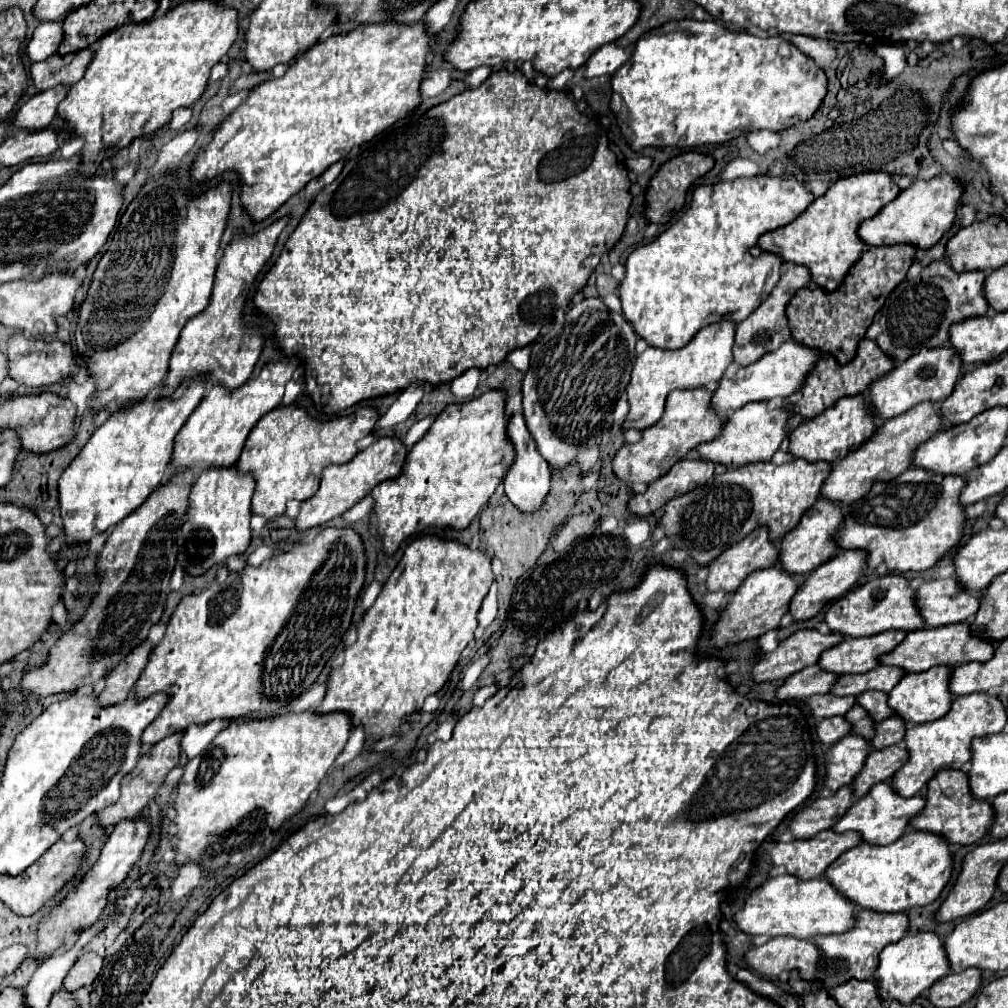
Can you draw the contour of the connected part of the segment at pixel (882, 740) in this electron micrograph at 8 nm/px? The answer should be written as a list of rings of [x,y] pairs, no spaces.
[[[889,717],[879,723],[875,723],[875,737],[871,739],[873,749],[883,749],[889,745],[897,745],[903,741],[905,735],[905,723],[899,717]]]

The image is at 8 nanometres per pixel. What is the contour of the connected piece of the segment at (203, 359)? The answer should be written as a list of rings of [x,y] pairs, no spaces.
[[[279,219],[277,223],[273,223],[271,227],[263,229],[261,233],[253,237],[235,235],[233,241],[225,247],[223,259],[215,273],[213,293],[211,293],[207,311],[201,311],[199,315],[189,319],[187,325],[183,327],[179,335],[179,343],[175,345],[171,353],[169,373],[165,383],[161,385],[159,397],[169,397],[183,383],[183,379],[189,381],[189,379],[207,375],[207,379],[215,379],[215,383],[231,391],[241,387],[251,377],[253,367],[261,353],[263,339],[259,333],[247,333],[241,311],[243,311],[243,303],[245,303],[249,287],[253,285],[261,267],[271,257],[273,245],[285,225],[287,225],[287,219]]]

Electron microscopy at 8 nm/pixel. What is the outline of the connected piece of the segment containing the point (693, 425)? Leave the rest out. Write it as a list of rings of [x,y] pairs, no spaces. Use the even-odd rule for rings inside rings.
[[[691,389],[691,391],[673,391],[665,401],[665,411],[661,419],[643,431],[643,437],[633,445],[623,445],[613,457],[613,473],[617,479],[627,483],[634,494],[643,493],[648,485],[661,475],[665,475],[679,459],[683,459],[691,447],[699,443],[707,443],[707,439],[715,439],[719,435],[719,423],[723,419],[709,407],[711,391],[707,389]]]

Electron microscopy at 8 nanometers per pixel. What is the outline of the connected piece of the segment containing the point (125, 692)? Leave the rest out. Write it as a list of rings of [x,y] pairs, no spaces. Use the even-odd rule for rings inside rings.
[[[145,641],[131,655],[127,655],[127,659],[123,659],[123,663],[119,663],[109,673],[109,677],[105,681],[105,689],[99,693],[99,705],[101,707],[109,707],[113,703],[123,703],[125,699],[131,697],[133,687],[135,687],[143,667],[147,665],[149,653],[151,653],[151,647]]]

